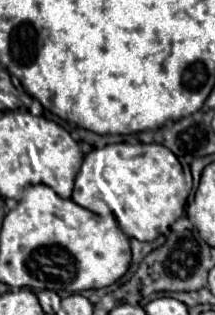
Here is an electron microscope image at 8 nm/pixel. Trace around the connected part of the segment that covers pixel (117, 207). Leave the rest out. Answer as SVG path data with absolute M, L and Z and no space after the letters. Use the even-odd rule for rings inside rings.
M115 143L105 145L103 149L93 149L85 155L75 179L71 199L81 207L87 207L87 193L97 191L99 199L109 205L111 213L115 215L119 227L127 237L135 237L139 241L153 241L185 213L185 203L192 188L190 166L181 165L178 157L167 147L157 143Z

